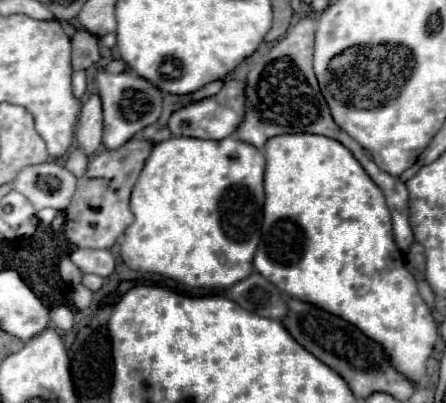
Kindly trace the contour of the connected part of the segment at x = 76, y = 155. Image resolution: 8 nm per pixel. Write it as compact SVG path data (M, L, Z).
M74 150L72 154L70 154L70 158L66 160L66 164L64 164L70 172L74 172L78 178L86 172L86 166L88 166L88 158L80 152L80 150Z

